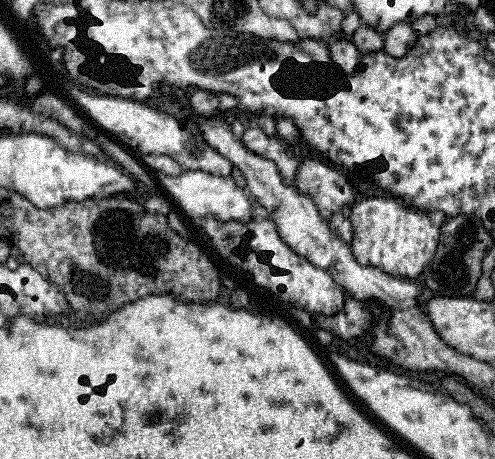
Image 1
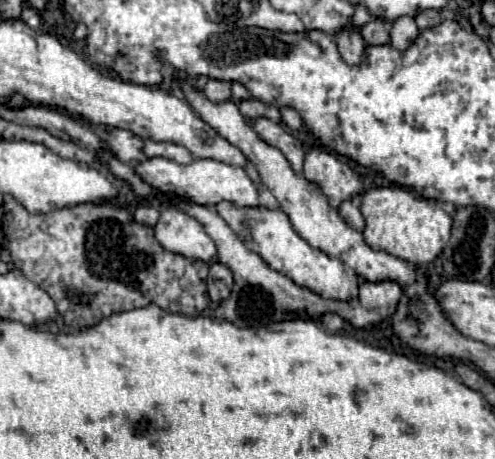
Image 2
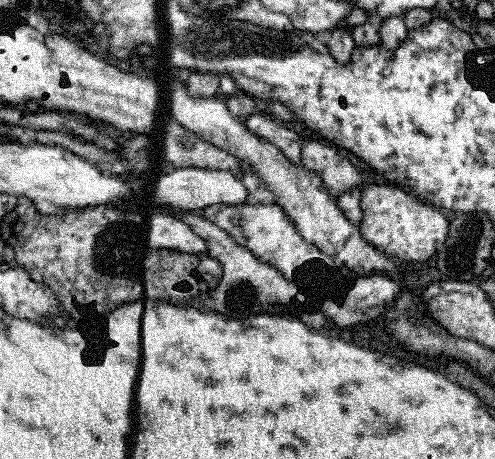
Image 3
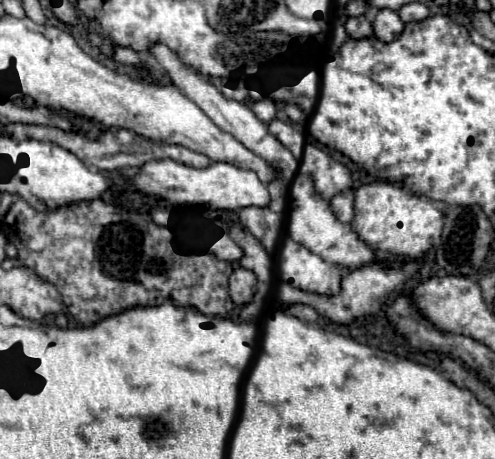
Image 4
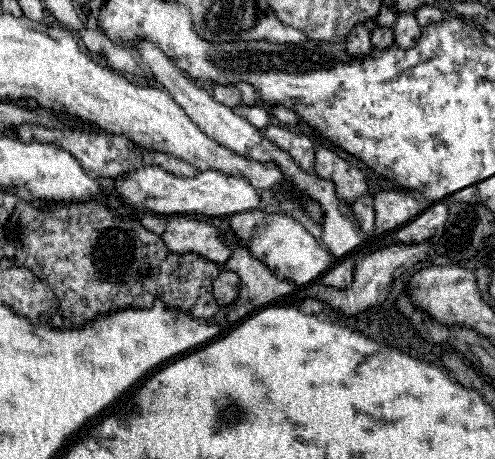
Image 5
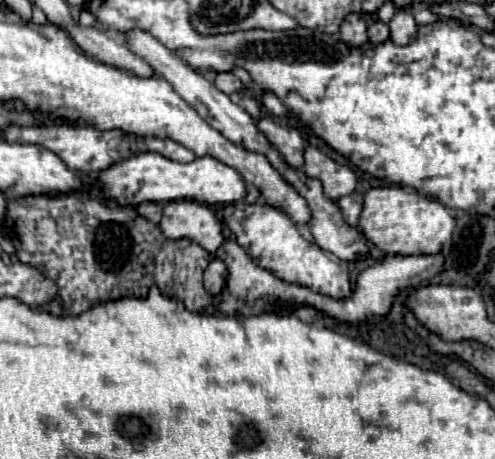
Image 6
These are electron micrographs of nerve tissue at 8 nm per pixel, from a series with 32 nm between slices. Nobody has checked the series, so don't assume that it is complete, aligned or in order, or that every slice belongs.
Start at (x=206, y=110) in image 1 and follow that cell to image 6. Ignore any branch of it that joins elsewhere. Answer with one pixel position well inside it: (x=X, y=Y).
(x=229, y=83)

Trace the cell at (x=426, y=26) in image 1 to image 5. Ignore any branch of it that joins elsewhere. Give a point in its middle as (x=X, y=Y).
(x=427, y=15)

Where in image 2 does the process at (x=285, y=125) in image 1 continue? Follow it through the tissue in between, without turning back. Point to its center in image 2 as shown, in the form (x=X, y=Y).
(x=289, y=117)

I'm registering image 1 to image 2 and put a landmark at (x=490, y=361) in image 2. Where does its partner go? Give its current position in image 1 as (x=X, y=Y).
(x=476, y=374)

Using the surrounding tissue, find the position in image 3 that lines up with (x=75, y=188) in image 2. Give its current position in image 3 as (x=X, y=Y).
(x=95, y=193)

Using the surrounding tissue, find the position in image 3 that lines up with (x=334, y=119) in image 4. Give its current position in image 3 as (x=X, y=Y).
(x=342, y=119)

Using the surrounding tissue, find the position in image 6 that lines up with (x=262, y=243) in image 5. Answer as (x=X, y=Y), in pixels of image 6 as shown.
(x=248, y=233)

